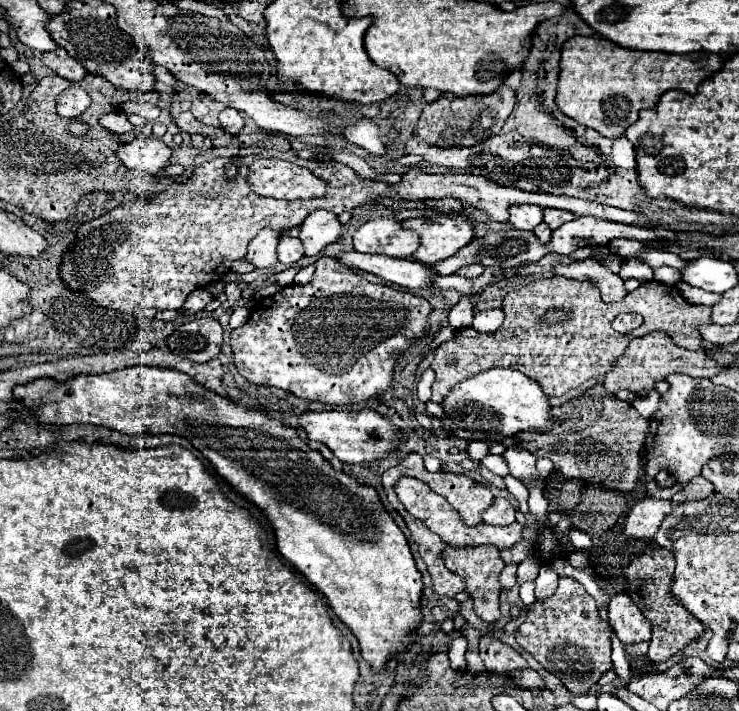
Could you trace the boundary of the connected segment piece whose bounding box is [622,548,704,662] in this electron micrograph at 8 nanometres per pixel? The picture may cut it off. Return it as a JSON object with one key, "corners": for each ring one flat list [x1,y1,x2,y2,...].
{"corners":[[644,548,644,552,636,556,626,570,628,586,622,592,628,594,638,604,638,608,642,608,644,616,650,618,652,622,652,644,648,656,654,662,666,662,672,654,682,650,688,642,692,642,704,632,704,624,698,624,698,620,694,620,694,616,690,616,686,608,678,608,678,604,670,600,672,574,674,574,674,556,666,548,654,548,654,550]]}

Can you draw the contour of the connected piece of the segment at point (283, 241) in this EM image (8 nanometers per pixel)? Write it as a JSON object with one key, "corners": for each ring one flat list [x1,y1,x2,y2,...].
{"corners":[[282,236,278,242,278,260,284,264,296,264,304,256,304,248,300,238]]}

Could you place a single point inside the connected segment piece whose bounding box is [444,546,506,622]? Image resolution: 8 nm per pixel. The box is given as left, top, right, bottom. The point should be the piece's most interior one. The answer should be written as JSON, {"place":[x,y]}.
{"place":[480,566]}

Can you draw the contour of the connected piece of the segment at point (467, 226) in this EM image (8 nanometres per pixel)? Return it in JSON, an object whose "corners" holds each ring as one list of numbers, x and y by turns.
{"corners":[[458,214,412,218,402,222,402,228,416,232,420,238,420,246,412,258,430,266,454,256,454,252,474,238,472,218]]}

